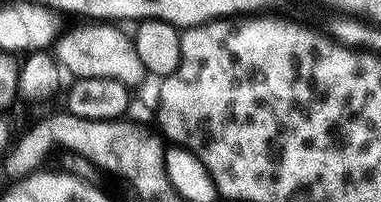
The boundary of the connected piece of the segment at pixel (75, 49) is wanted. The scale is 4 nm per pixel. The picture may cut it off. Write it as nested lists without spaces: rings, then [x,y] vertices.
[[[79,23],[76,29],[71,29],[68,33],[60,32],[53,45],[53,56],[64,70],[67,69],[72,74],[72,78],[92,77],[93,79],[117,79],[122,85],[136,87],[143,81],[143,77],[148,76],[145,63],[137,56],[137,47],[135,46],[132,34],[127,33],[126,28],[120,27],[115,23]]]

